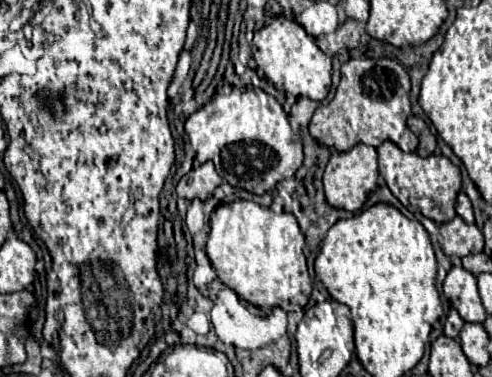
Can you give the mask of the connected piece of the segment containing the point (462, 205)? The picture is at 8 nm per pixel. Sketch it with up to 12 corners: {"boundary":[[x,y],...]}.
{"boundary":[[463,191],[457,197],[457,215],[473,223],[473,207]]}

